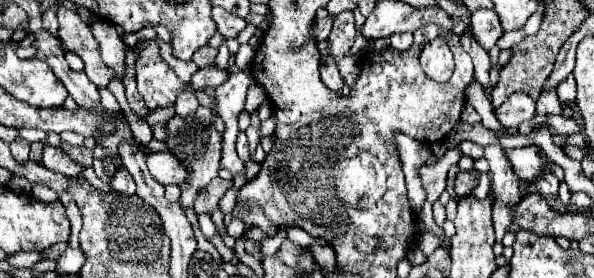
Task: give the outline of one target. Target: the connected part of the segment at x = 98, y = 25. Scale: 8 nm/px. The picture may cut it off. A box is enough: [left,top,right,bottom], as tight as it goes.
[90,20,126,76]

